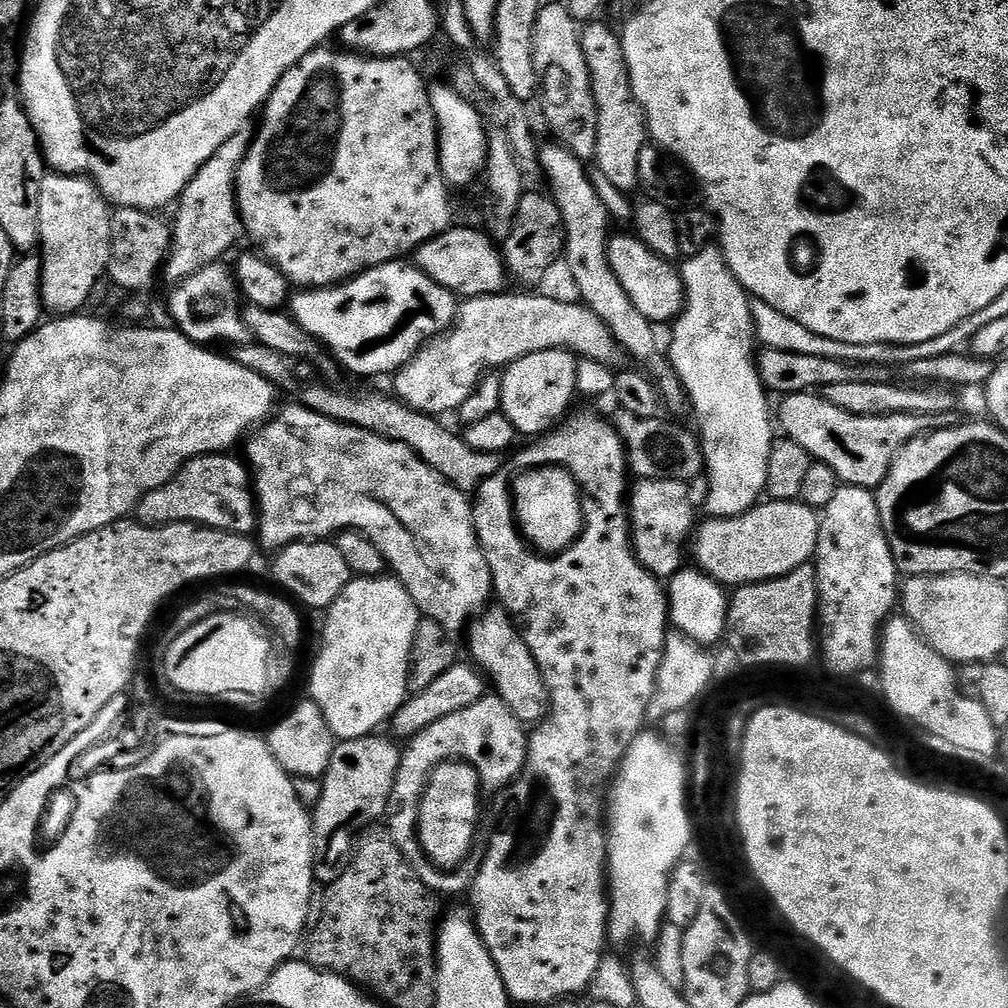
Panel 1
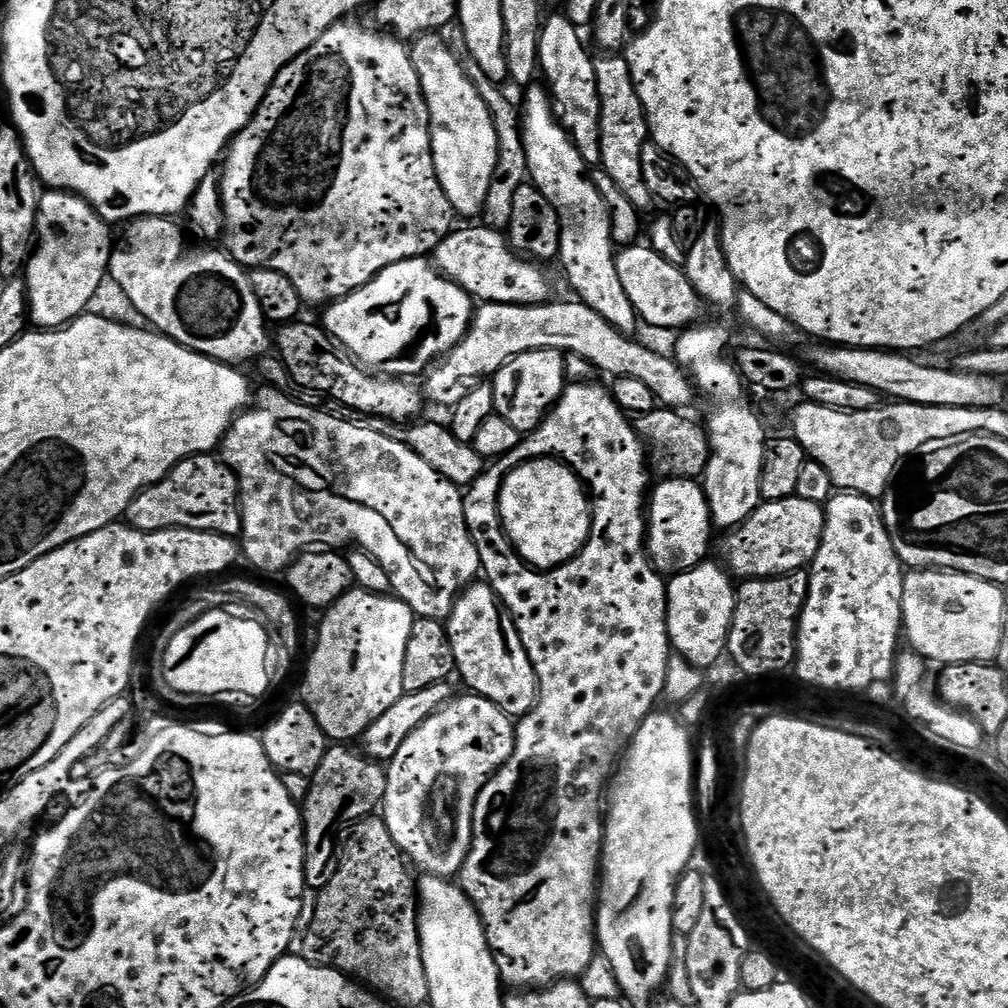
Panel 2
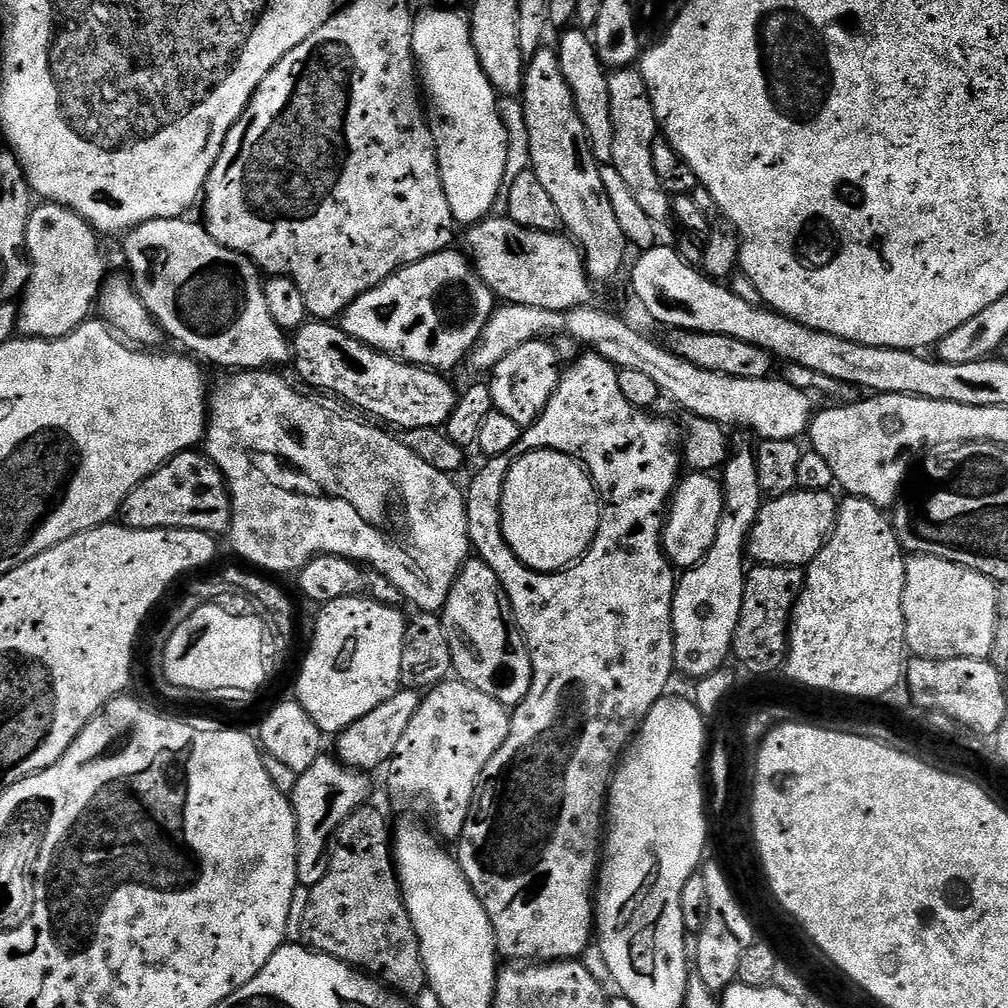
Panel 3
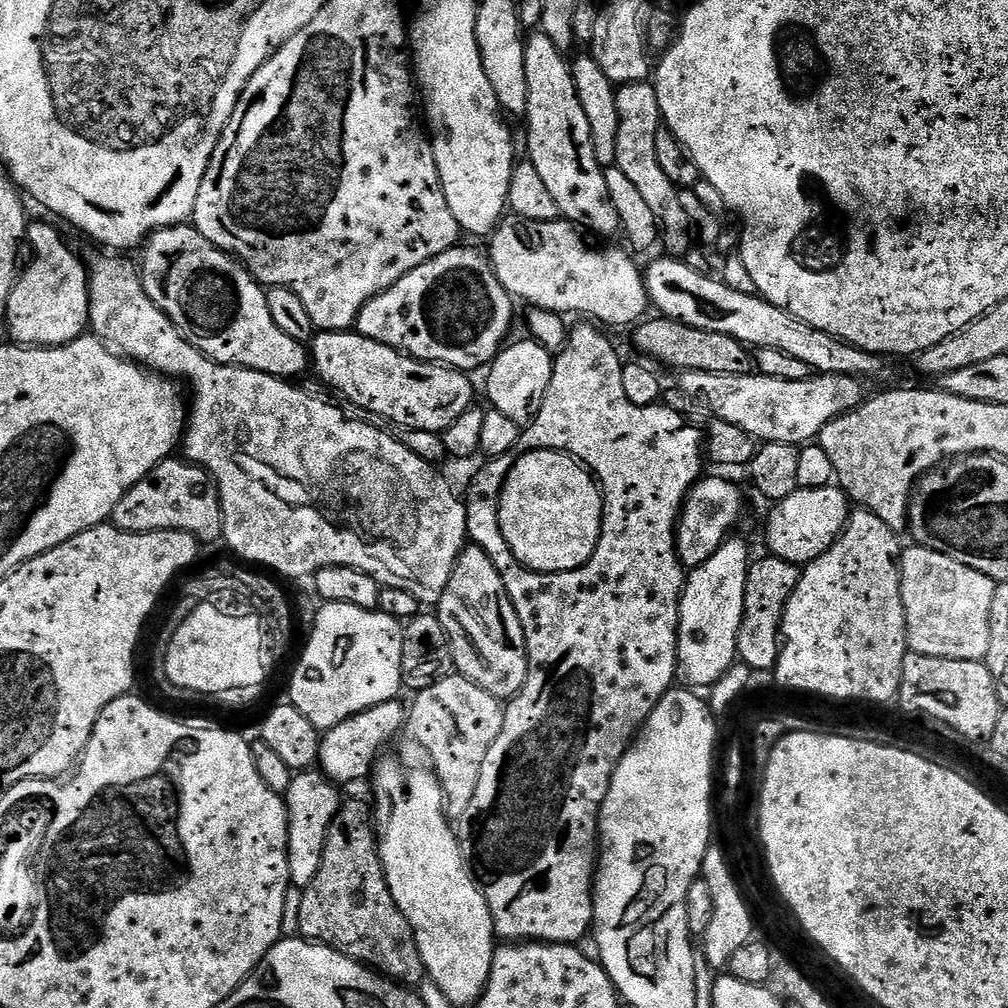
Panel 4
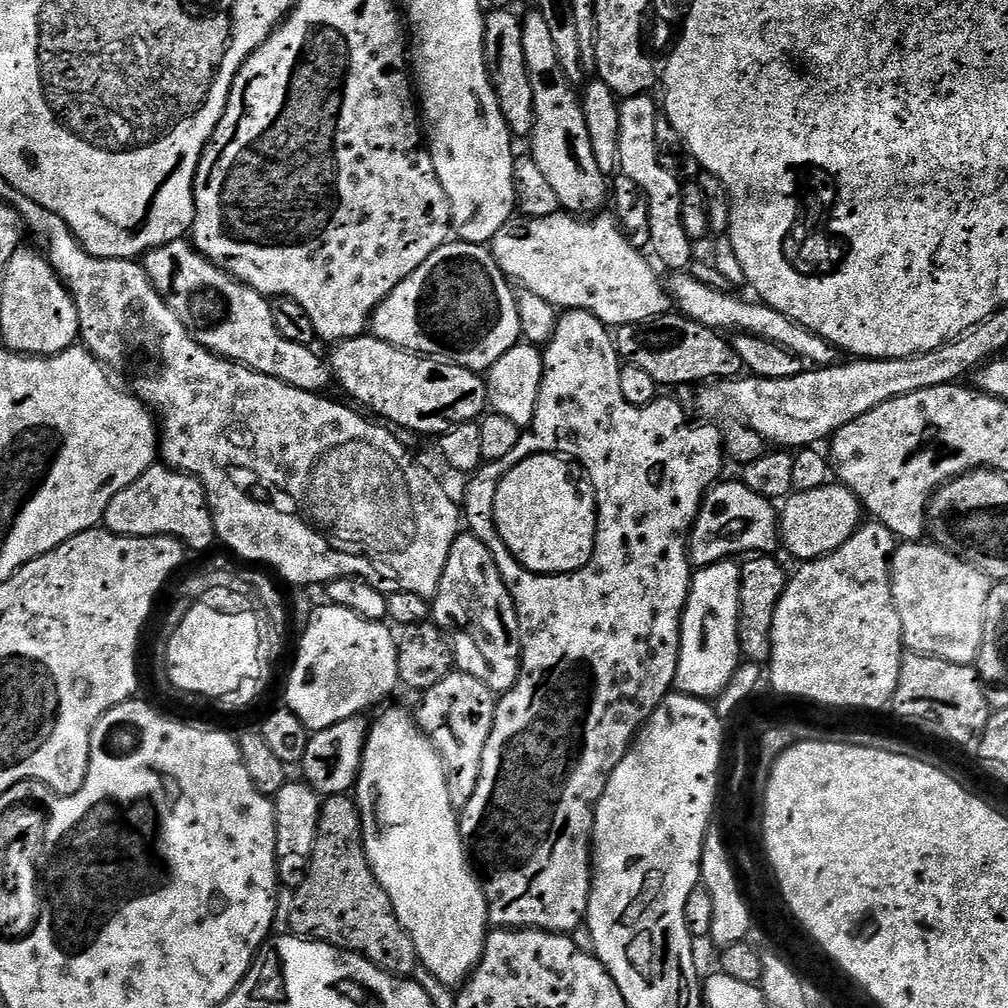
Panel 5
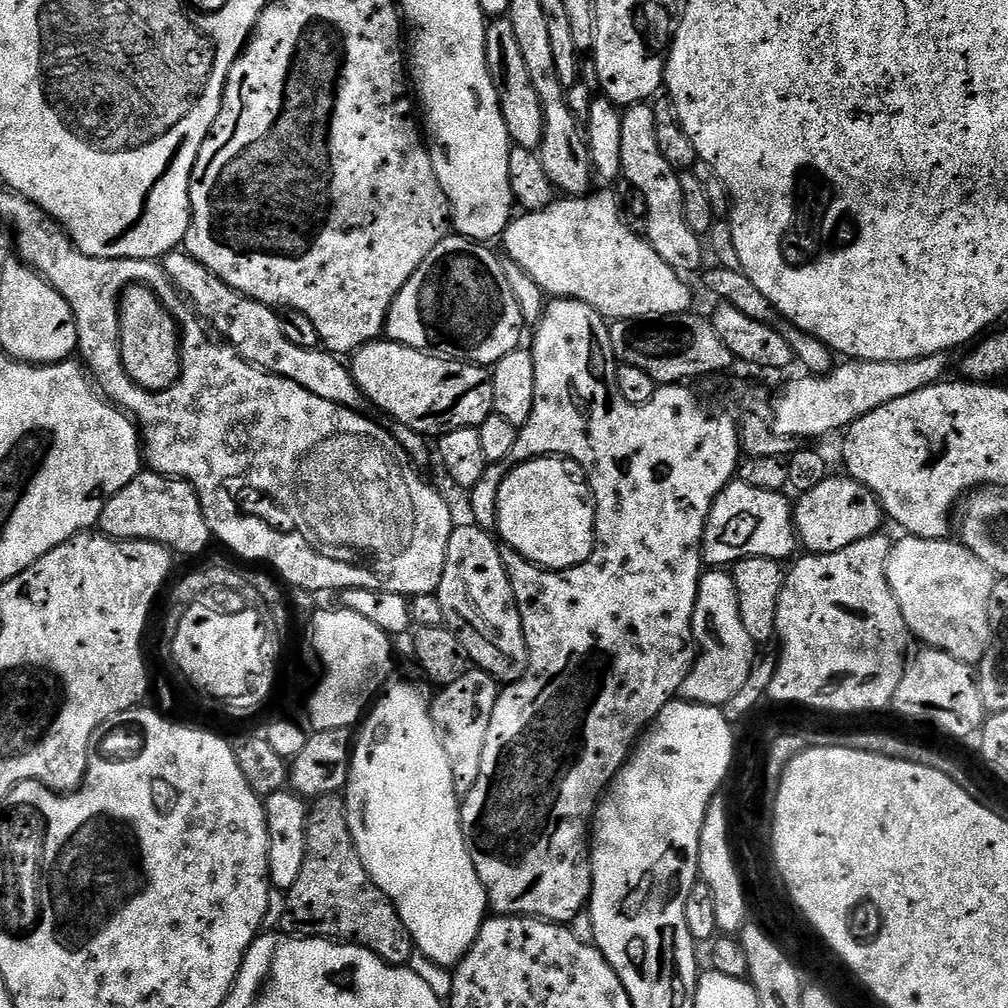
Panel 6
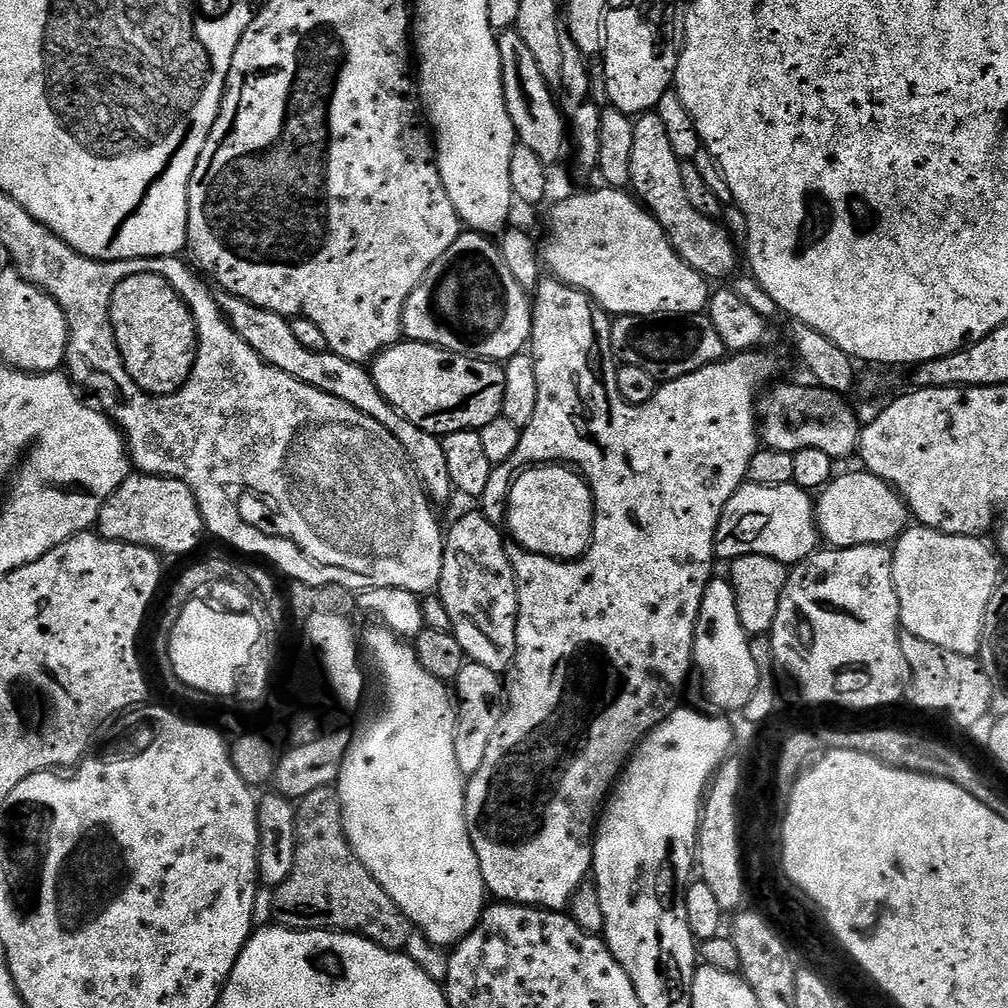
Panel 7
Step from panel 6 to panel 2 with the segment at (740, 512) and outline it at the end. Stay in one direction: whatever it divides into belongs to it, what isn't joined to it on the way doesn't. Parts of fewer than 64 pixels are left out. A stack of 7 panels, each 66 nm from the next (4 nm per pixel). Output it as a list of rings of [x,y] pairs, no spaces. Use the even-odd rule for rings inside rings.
[[[664,478],[659,482],[657,488],[655,485],[651,489],[646,504],[646,547],[657,572],[673,577],[705,563],[714,525],[703,483],[679,478]]]

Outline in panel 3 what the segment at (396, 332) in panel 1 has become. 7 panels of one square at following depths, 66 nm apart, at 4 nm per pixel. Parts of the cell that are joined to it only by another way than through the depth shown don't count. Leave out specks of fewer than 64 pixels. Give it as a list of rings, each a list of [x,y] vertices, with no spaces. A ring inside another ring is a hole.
[[[453,250],[435,252],[417,264],[406,264],[382,281],[377,288],[362,294],[345,310],[342,327],[346,334],[358,338],[362,343],[380,352],[403,360],[406,364],[418,364],[433,370],[448,370],[460,359],[467,357],[480,336],[489,318],[498,307],[498,297],[482,282],[482,278],[472,267],[468,258]]]

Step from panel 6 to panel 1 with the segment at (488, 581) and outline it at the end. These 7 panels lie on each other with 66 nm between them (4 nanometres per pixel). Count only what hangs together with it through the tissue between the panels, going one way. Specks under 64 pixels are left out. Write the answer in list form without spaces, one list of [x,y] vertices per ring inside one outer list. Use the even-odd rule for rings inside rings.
[[[488,606],[469,623],[466,629],[468,652],[471,663],[479,668],[485,677],[490,678],[495,695],[506,702],[508,709],[525,726],[539,725],[548,717],[548,687],[540,673],[540,667],[534,662],[530,650],[524,641],[524,633],[518,627],[505,608]]]

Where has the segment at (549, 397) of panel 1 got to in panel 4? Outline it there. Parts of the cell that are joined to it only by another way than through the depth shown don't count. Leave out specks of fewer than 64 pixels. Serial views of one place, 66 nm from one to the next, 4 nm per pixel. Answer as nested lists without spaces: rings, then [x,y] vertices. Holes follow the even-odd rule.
[[[523,338],[517,344],[509,343],[500,349],[495,360],[487,365],[488,372],[488,400],[495,411],[506,414],[506,418],[518,422],[522,426],[531,424],[533,418],[538,414],[538,410],[542,406],[542,402],[546,398],[546,390],[550,386],[550,378],[552,377],[552,361],[553,353],[547,352],[541,344],[531,338]]]

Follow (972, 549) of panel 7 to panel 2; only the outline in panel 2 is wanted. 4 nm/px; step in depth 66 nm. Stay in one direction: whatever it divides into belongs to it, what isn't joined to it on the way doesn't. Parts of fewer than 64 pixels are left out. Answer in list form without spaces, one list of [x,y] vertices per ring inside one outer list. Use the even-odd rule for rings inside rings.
[[[943,568],[912,570],[904,577],[903,635],[913,651],[933,665],[986,664],[1000,654],[1004,628],[1004,592],[993,580]]]

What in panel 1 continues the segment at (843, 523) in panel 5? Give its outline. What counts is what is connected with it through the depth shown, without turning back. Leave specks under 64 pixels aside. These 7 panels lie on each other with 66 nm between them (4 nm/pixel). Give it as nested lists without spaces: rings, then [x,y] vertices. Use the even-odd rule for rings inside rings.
[[[768,500],[761,502],[741,516],[718,520],[708,518],[695,529],[694,543],[690,552],[696,555],[695,567],[712,580],[725,586],[757,584],[798,570],[798,566],[809,563],[816,555],[820,518],[817,509],[806,506],[800,500]]]

